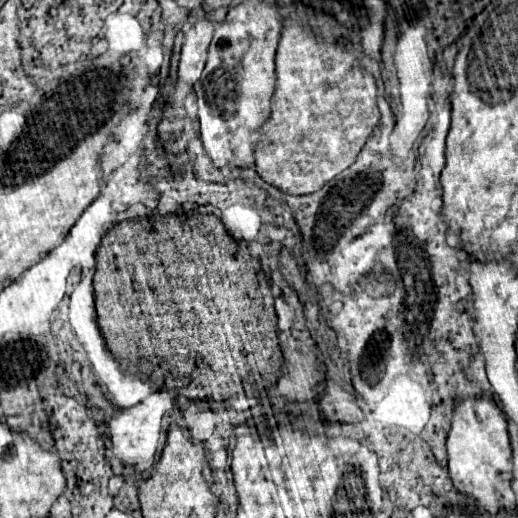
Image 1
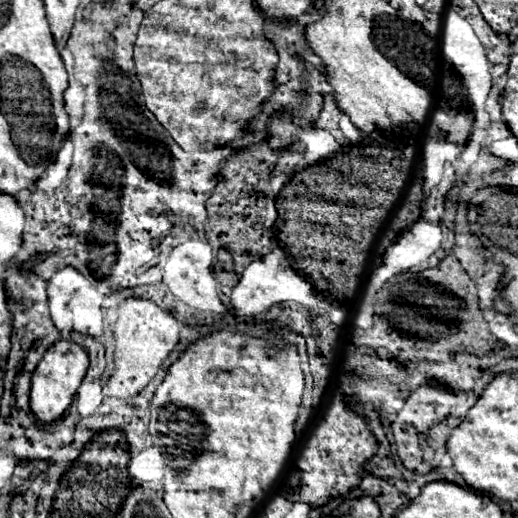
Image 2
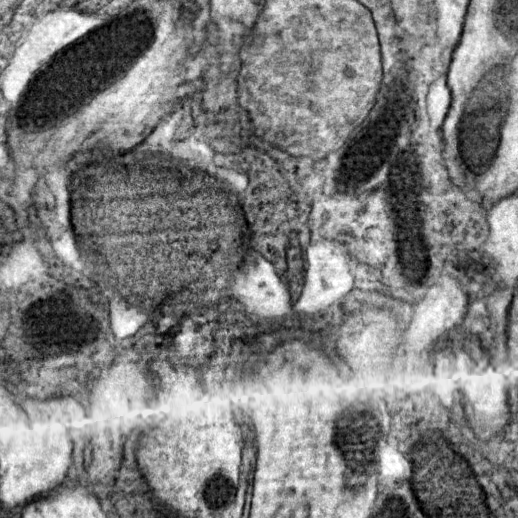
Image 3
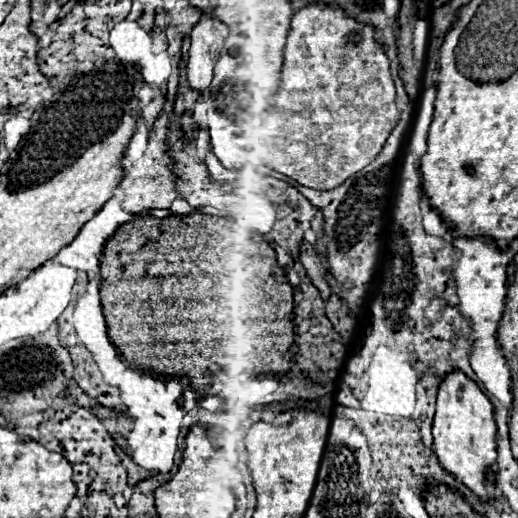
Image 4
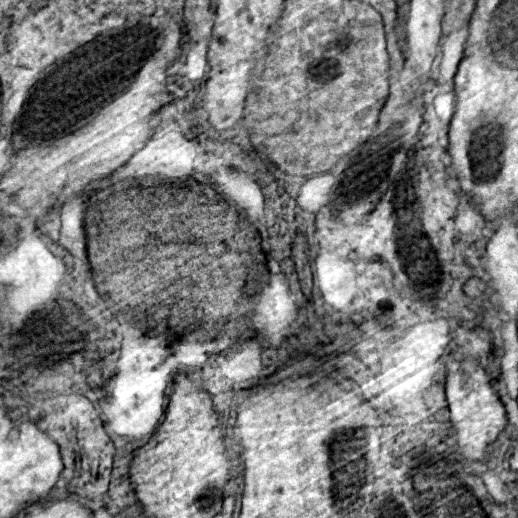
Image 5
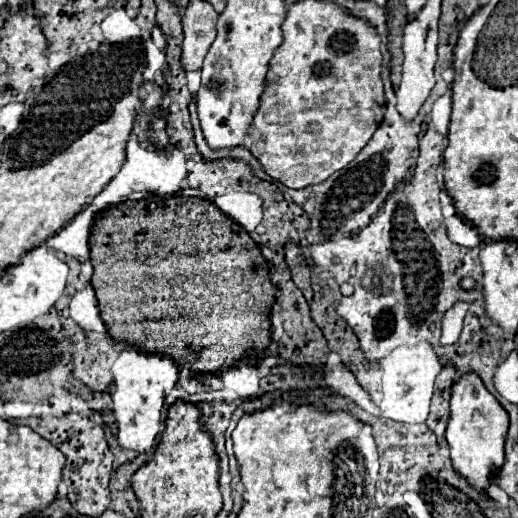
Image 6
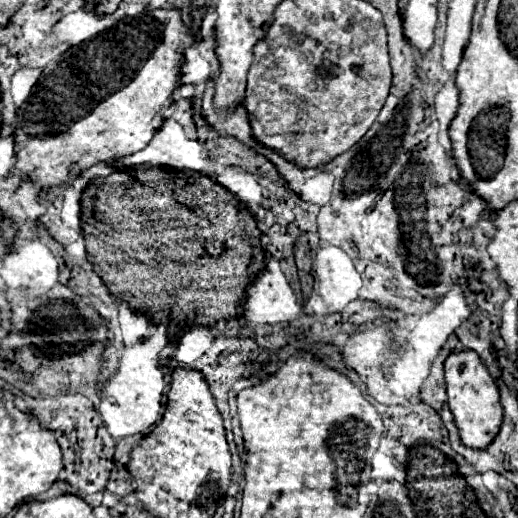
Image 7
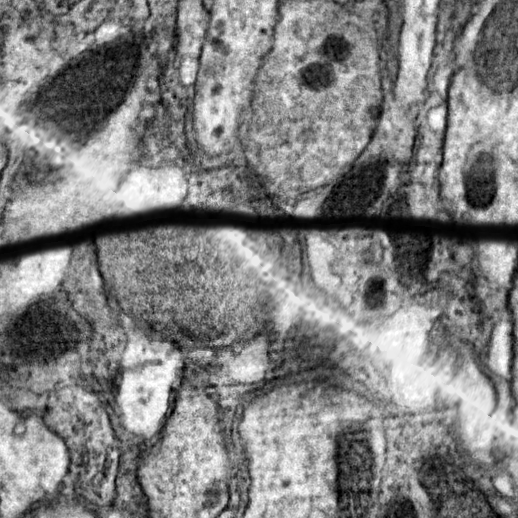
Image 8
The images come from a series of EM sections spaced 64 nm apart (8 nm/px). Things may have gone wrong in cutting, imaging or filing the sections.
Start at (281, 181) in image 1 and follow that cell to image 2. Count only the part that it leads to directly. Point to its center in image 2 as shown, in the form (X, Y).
(202, 63)

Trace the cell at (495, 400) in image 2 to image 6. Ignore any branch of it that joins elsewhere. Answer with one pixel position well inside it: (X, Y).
(20, 471)

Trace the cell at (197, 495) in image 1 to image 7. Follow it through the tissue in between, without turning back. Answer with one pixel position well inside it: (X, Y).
(183, 468)

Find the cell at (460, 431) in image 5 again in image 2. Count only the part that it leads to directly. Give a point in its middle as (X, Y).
(61, 372)

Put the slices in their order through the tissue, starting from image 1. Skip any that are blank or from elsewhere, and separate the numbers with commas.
1, 4, 6, 8, 5, 7, 3, 2

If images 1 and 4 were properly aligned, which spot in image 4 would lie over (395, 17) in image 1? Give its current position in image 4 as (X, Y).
(408, 12)

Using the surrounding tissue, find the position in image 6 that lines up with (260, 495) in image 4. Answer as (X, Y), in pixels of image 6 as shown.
(244, 499)

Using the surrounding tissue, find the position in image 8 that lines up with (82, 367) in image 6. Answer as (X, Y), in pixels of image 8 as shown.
(88, 357)

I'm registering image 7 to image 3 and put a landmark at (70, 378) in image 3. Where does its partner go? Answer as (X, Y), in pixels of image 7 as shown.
(79, 377)

